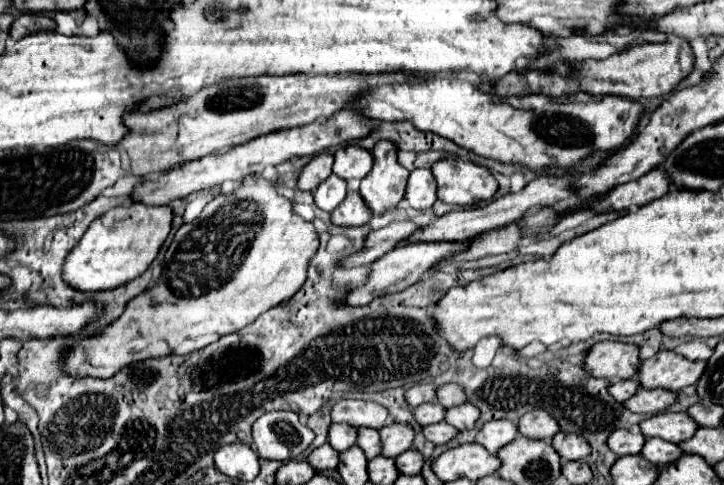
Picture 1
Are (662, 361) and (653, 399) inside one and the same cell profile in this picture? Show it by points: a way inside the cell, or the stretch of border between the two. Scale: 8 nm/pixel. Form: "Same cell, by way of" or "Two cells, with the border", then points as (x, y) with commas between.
Two cells, with the border (640, 387), (646, 388), (647, 390), (656, 390), (662, 388), (664, 391), (673, 391), (674, 393), (679, 393)

